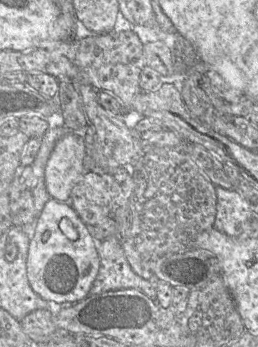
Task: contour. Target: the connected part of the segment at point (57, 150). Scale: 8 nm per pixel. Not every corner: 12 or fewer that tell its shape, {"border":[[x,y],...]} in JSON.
{"border":[[64,134],[45,166],[51,199],[69,202],[90,168],[83,137]]}

